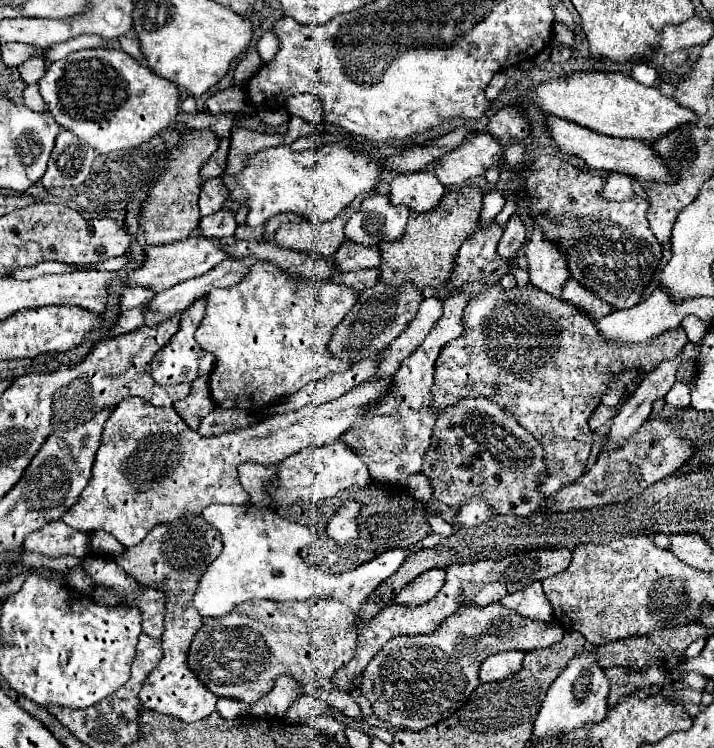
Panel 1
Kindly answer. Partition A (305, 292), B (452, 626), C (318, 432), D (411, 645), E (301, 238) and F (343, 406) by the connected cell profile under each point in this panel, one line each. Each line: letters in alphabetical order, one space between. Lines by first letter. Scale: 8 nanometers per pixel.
A
B D
C F
E

